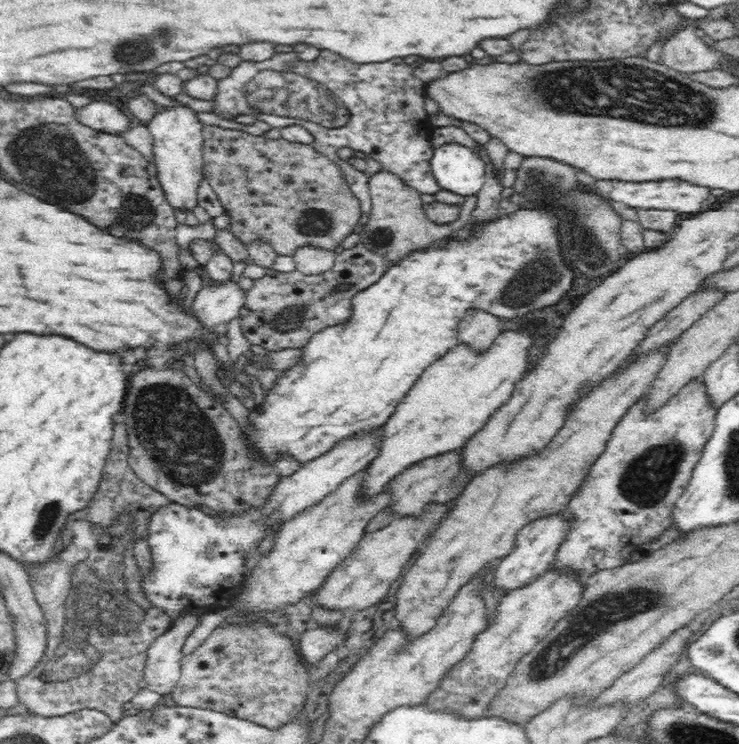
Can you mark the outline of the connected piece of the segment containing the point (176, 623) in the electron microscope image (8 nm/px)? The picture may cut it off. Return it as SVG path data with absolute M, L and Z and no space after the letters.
M184 615L172 620L171 627L149 643L145 650L144 678L146 688L164 696L171 694L183 672L186 657L182 648L188 636L200 626L196 615Z

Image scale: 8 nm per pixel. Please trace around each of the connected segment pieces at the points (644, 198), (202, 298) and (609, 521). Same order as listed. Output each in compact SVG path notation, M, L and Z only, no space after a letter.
M658 180L648 182L624 182L612 181L613 189L609 198L616 202L623 202L628 207L634 209L656 209L656 210L676 210L676 212L688 212L688 214L698 214L702 212L706 200L714 200L712 190L704 186L694 186L690 182L682 180Z
M228 279L200 289L195 295L192 308L200 314L206 326L216 326L238 316L247 299L248 293L240 288L240 284Z
M700 378L680 390L680 393L650 417L643 414L643 401L639 399L615 426L604 453L595 460L571 496L572 500L567 507L572 518L568 520L568 530L556 550L550 569L562 577L574 580L580 578L583 581L600 570L627 565L636 556L634 546L651 543L667 530L671 524L669 512L688 486L706 444L712 437L716 413L707 402Z

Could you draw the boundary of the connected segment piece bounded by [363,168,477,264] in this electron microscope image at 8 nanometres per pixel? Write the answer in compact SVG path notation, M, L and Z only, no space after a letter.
M391 168L381 170L368 179L368 190L371 196L371 211L368 222L363 225L363 230L386 230L388 234L394 234L394 254L383 254L384 251L376 251L392 264L397 263L406 253L415 250L424 250L436 242L440 242L456 232L464 231L466 226L472 222L473 210L477 205L477 194L465 196L464 202L459 205L459 217L454 222L441 225L432 222L426 215L420 200L420 193L406 186L400 177L391 173Z

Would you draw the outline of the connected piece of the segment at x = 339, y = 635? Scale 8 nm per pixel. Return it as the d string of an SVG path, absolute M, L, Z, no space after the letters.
M331 628L306 630L300 638L299 654L312 670L318 664L322 664L324 656L343 643L345 638L346 632L344 630L332 630Z

